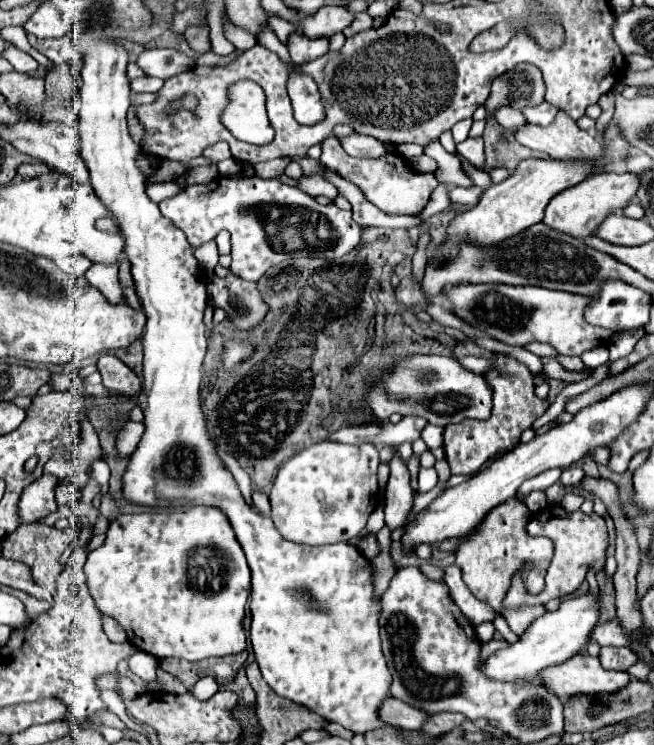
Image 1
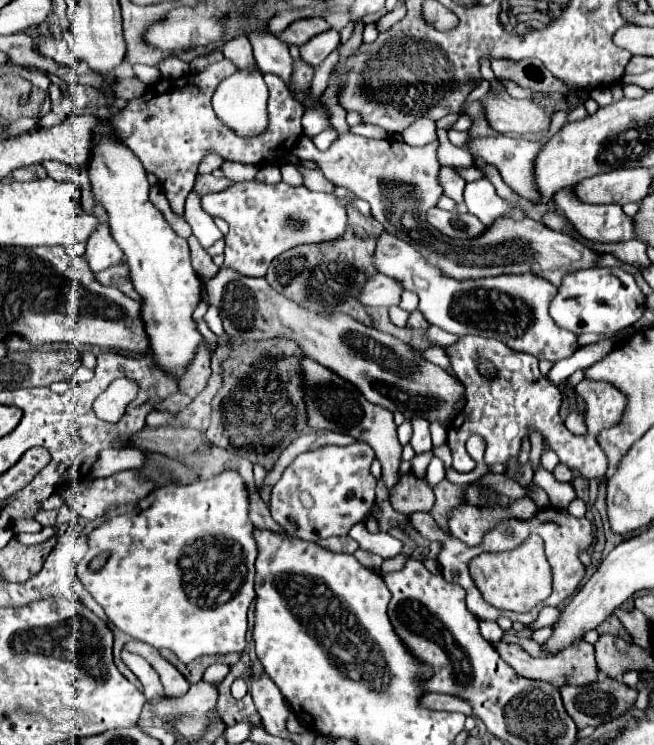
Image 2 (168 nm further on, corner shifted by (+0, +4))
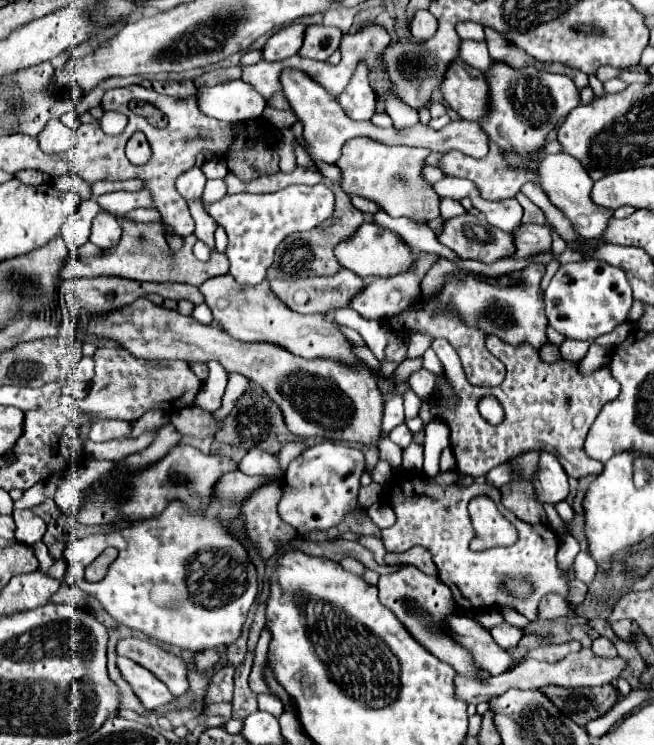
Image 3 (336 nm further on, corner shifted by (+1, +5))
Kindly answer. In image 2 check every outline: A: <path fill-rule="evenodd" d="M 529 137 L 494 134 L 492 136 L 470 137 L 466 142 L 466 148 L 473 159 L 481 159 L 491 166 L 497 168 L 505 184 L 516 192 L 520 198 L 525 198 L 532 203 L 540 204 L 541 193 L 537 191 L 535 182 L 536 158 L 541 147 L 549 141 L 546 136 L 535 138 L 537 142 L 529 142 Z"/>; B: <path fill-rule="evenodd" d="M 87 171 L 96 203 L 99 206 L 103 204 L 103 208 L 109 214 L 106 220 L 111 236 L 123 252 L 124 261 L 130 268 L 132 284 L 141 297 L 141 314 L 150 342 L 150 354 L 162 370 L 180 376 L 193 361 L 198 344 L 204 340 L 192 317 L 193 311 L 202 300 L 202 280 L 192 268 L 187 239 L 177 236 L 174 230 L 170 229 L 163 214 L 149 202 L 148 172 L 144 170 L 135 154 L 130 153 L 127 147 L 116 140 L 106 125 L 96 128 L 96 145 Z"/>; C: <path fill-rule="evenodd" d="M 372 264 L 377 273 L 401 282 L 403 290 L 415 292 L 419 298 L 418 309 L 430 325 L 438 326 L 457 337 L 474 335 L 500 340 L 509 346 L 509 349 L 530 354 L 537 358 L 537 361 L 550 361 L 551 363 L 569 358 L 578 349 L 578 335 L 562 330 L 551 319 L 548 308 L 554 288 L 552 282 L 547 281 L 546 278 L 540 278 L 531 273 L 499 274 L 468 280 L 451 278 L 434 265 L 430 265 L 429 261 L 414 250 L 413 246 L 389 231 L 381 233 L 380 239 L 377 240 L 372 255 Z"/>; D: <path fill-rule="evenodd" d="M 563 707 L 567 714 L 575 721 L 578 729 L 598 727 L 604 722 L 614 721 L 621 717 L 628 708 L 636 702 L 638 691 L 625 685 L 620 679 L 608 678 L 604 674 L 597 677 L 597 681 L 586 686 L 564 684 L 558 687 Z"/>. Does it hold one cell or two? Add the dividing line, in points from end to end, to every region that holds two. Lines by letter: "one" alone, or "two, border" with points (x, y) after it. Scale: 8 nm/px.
A: one
B: one
C: one
D: one

